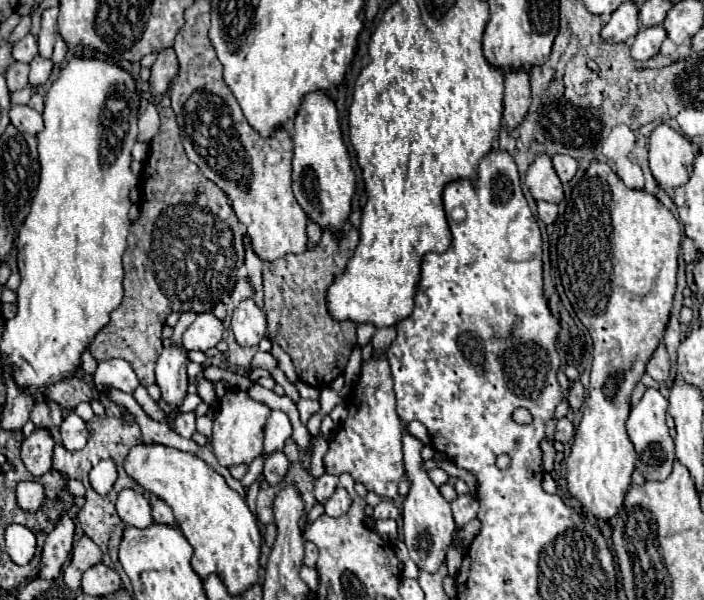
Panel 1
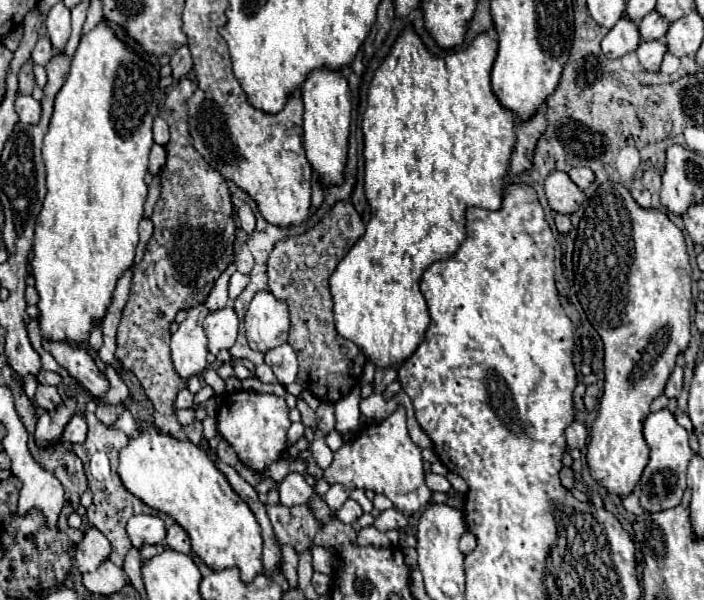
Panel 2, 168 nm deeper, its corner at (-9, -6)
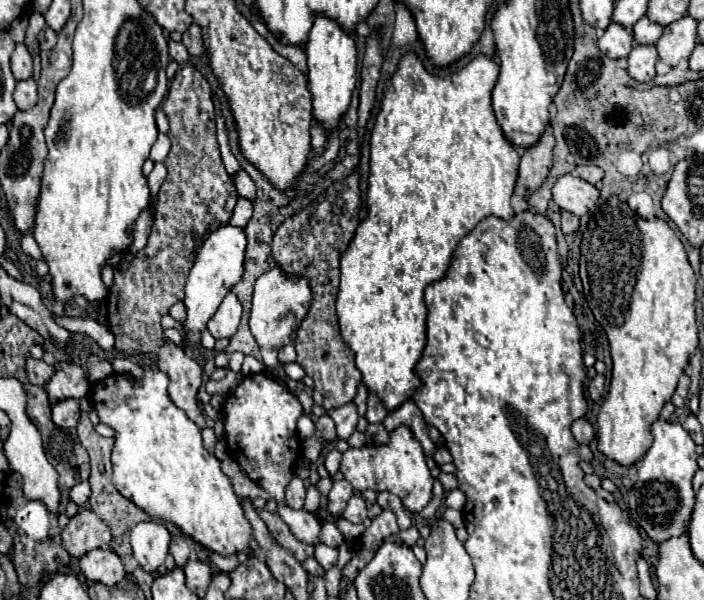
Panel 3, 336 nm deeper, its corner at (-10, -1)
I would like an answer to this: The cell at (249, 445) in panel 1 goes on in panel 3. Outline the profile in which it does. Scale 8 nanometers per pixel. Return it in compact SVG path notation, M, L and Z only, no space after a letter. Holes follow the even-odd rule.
M258 372L246 376L238 384L238 388L228 394L222 414L228 454L260 488L264 488L278 502L278 514L290 526L294 536L306 544L318 544L322 522L306 510L288 508L284 502L284 490L292 480L294 468L300 460L300 438L296 432L296 420L302 416L302 406L298 398L278 380L270 378L264 372Z

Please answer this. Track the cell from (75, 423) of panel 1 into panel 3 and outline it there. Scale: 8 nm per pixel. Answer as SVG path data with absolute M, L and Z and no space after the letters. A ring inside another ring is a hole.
M64 400L52 406L52 420L60 428L76 428L80 420L78 400Z

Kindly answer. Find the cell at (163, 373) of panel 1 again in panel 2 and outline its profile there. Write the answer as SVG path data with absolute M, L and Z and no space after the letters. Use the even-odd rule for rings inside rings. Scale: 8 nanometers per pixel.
M205 303L187 309L185 321L179 325L177 333L171 335L173 365L181 377L201 375L207 367L207 337L201 327L207 313Z

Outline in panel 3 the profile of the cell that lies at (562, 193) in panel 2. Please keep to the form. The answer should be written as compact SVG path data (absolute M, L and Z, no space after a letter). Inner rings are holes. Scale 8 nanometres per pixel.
M564 174L556 180L552 188L552 198L560 206L560 210L582 216L596 206L598 190L574 174Z

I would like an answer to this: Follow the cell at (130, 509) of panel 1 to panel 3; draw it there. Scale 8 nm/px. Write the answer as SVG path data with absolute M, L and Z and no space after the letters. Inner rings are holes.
M154 520L140 522L132 528L130 538L134 558L138 560L138 564L148 572L156 572L168 556L170 532L166 530L166 526Z

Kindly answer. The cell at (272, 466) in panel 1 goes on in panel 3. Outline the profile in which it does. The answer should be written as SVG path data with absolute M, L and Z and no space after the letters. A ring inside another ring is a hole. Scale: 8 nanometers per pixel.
M294 476L286 488L286 504L294 510L300 510L304 506L304 496L306 496L306 486L298 476Z

